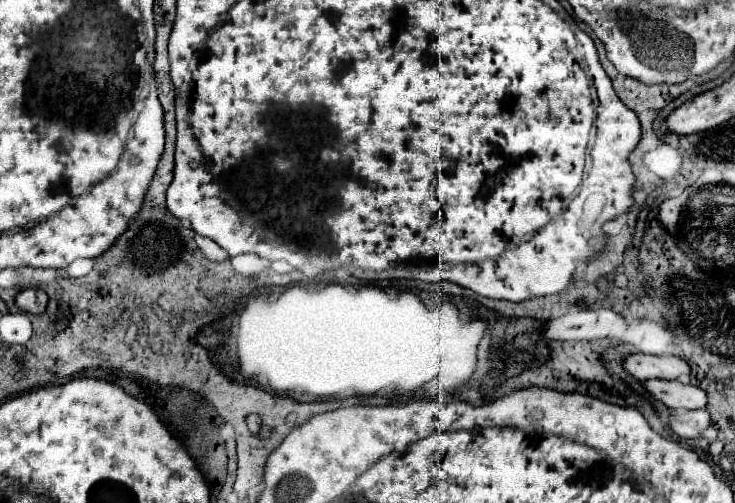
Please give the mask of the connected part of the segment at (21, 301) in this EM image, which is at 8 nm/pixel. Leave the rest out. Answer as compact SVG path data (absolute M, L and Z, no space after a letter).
M25 288L15 296L15 304L21 312L29 312L29 314L43 314L45 306L47 306L47 294L43 290L35 290L35 288Z

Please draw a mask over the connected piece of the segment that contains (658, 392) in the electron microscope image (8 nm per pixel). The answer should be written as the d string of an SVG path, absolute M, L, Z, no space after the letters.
M659 378L643 380L641 384L653 398L663 402L671 410L697 410L707 406L707 394L693 384Z

